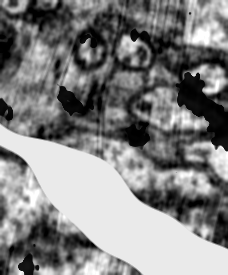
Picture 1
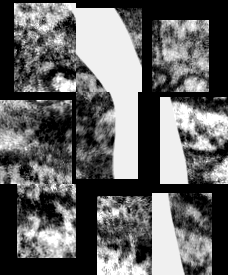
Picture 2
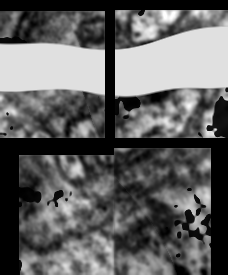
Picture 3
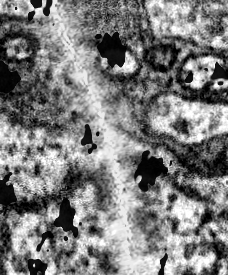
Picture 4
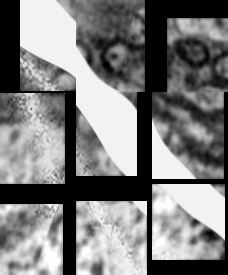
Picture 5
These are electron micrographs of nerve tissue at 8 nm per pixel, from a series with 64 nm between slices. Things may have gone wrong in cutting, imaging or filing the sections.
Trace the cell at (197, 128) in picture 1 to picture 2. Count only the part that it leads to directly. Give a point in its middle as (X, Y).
(183, 125)

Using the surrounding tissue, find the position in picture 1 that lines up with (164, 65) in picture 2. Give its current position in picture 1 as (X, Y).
(183, 45)

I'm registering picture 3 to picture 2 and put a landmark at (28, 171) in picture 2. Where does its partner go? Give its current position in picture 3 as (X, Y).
(101, 248)

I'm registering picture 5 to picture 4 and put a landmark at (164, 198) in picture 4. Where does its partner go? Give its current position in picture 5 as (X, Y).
(142, 225)

